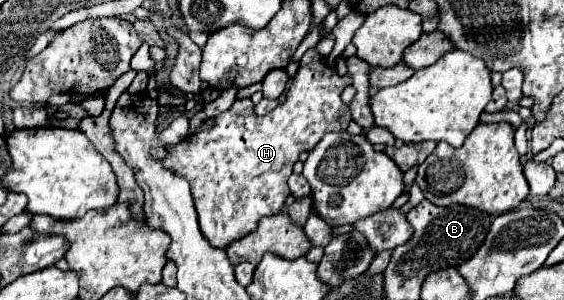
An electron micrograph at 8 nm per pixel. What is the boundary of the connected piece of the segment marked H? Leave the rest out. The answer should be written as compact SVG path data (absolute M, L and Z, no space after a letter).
M310 49L304 53L300 61L300 69L288 91L286 103L282 103L268 115L258 117L254 113L254 105L250 99L236 99L228 111L220 113L214 119L212 129L198 131L170 149L170 155L162 161L162 165L174 171L176 175L188 179L194 205L198 211L200 231L212 247L226 249L232 241L238 241L248 233L252 233L262 217L276 215L282 211L282 205L288 197L286 181L292 175L292 167L298 161L298 155L302 151L310 151L326 133L346 131L346 127L350 125L352 121L350 105L346 105L340 99L340 93L350 83L352 83L352 77L348 75L340 77L328 63L324 63L324 57L316 49Z

